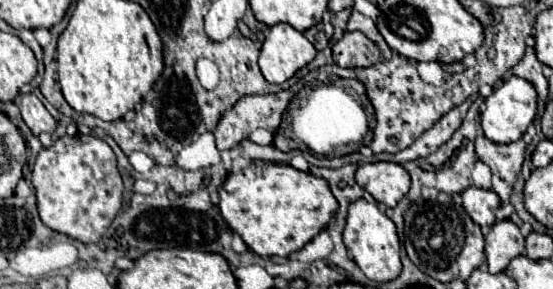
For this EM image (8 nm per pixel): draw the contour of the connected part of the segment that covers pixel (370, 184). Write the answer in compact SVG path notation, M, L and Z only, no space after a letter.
M375 161L359 165L355 171L357 183L373 195L375 201L395 207L397 201L409 191L411 181L409 173L399 165L391 161Z

